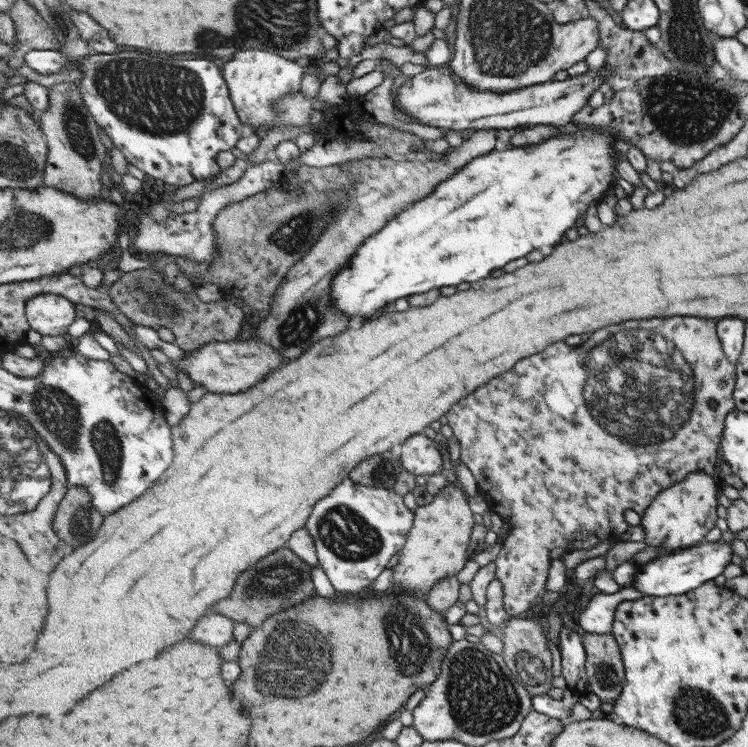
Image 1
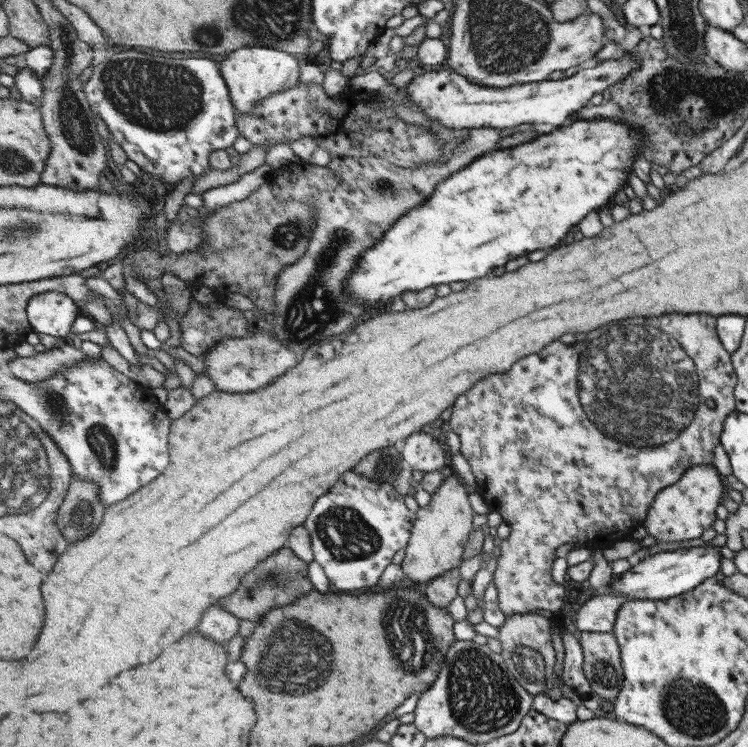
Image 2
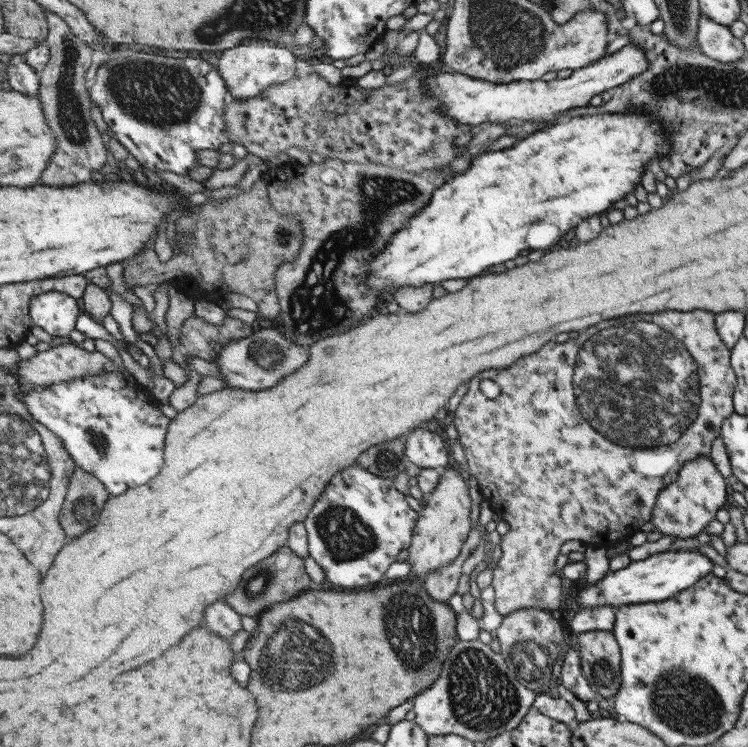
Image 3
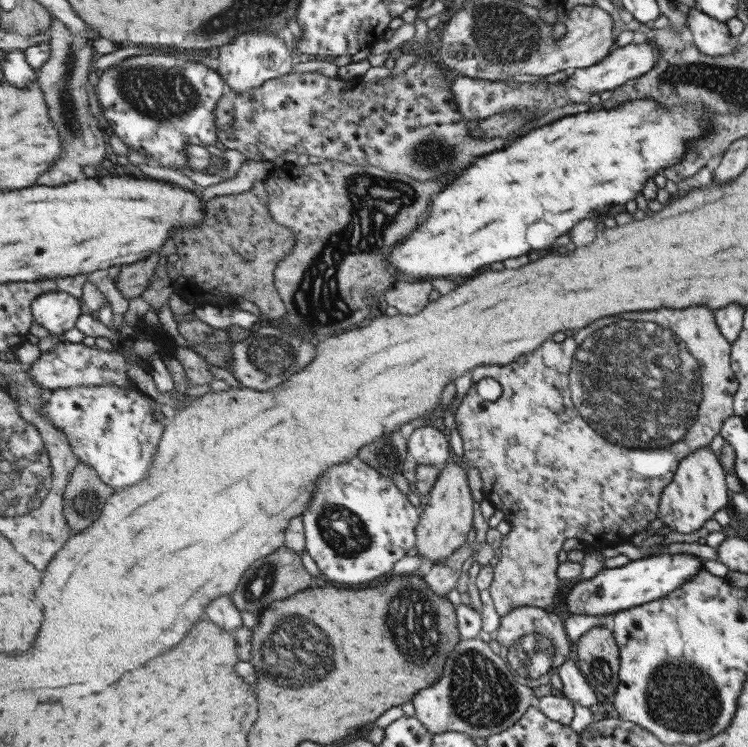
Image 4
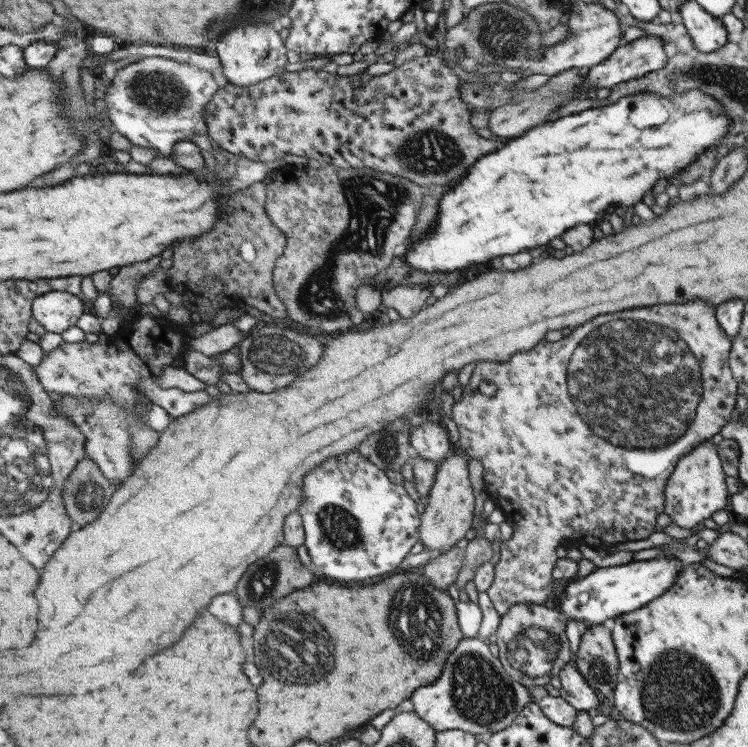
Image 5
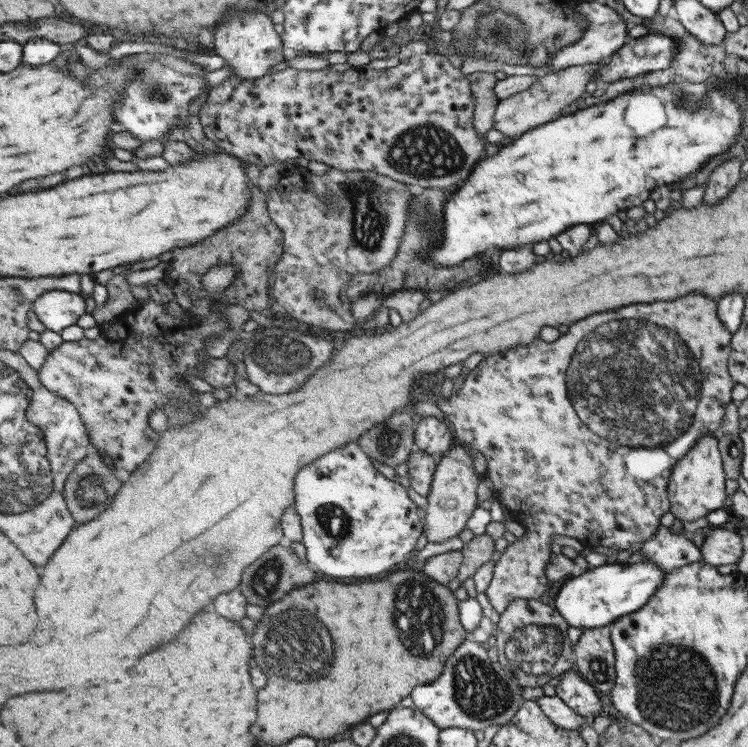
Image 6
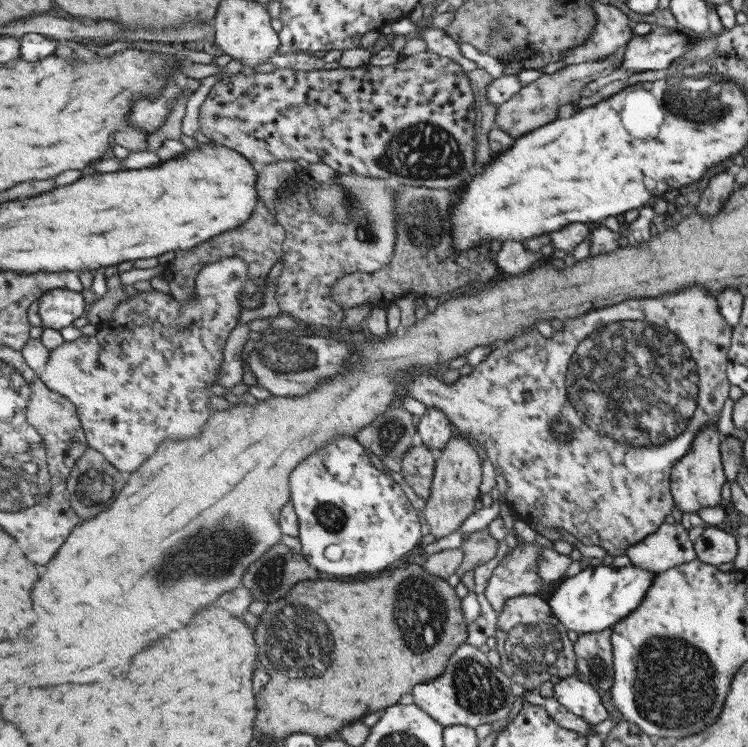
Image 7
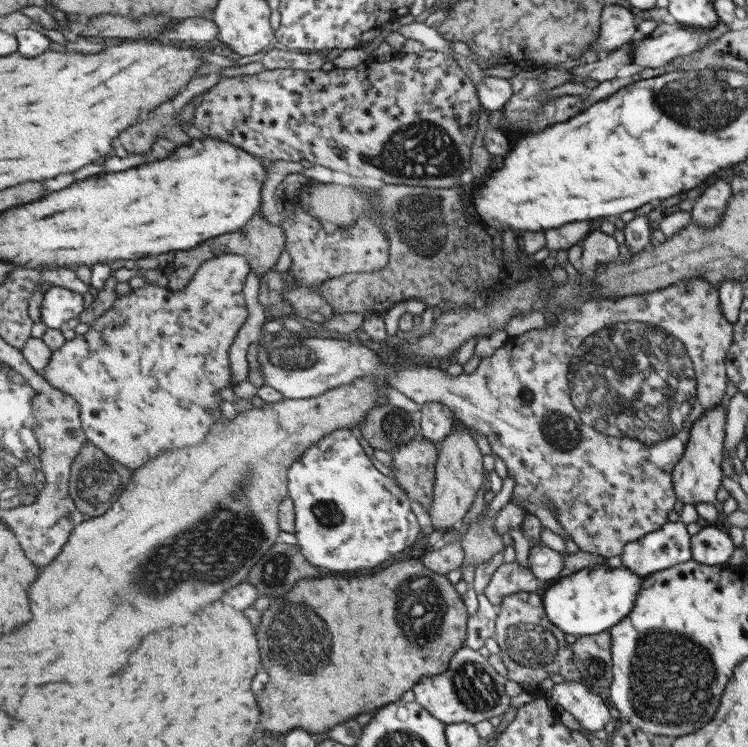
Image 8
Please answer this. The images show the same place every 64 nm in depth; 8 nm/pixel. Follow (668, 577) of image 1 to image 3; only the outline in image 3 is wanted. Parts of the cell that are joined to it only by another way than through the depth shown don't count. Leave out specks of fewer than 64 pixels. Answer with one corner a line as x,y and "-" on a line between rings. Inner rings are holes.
665,550
661,554
651,554
645,560
631,562
627,568
617,570
617,572
607,572
597,584
587,584
585,590
581,588
579,592
579,608
583,606
595,606
595,604
613,604
613,606
623,606
623,604
637,604
637,602
663,602
683,590
689,590
695,586
703,576
711,574
715,564
703,556
697,550

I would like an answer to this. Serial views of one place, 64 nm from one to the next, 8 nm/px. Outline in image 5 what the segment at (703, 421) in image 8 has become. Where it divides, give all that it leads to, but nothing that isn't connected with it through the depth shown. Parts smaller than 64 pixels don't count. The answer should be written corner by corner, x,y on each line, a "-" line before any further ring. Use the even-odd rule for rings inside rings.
703,442
675,464
675,470
663,490
663,514
669,518
669,524
677,528
699,530
707,518
725,508
727,496
725,474
721,470
715,446
711,442

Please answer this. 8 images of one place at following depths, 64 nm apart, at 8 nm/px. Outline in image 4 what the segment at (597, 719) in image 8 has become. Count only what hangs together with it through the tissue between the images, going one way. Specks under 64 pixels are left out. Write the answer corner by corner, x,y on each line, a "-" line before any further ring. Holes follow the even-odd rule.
571,654
559,668
557,668
557,676
561,680
561,692
565,692
565,696
585,708
591,708
595,704
599,704
595,698
595,690
587,684
587,678
583,678
583,674
579,672
579,666
575,664
575,654

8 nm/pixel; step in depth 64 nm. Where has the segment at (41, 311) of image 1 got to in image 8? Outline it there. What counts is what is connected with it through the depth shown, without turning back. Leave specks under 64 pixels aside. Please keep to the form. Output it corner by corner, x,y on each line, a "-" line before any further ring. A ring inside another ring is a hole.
51,288
45,294
43,302
43,324
47,328
63,330
65,324
73,318
81,318
85,312
83,294
77,294
67,288

